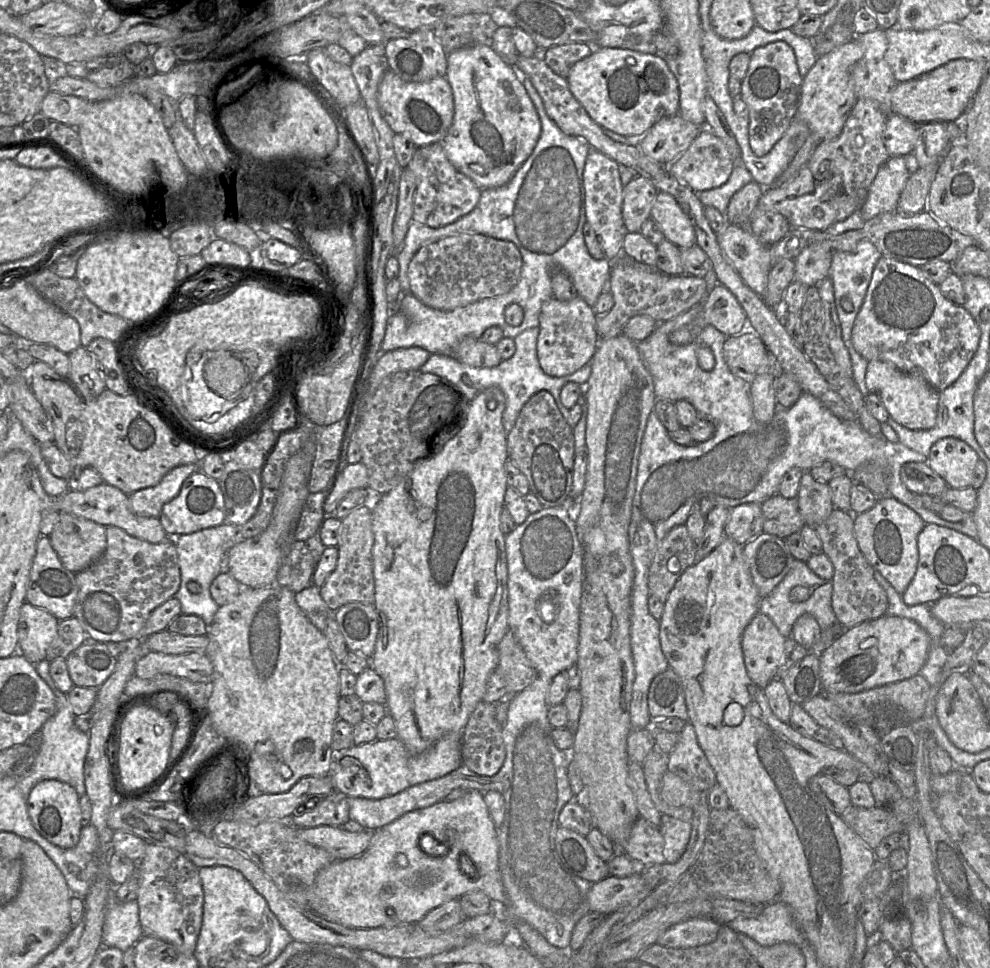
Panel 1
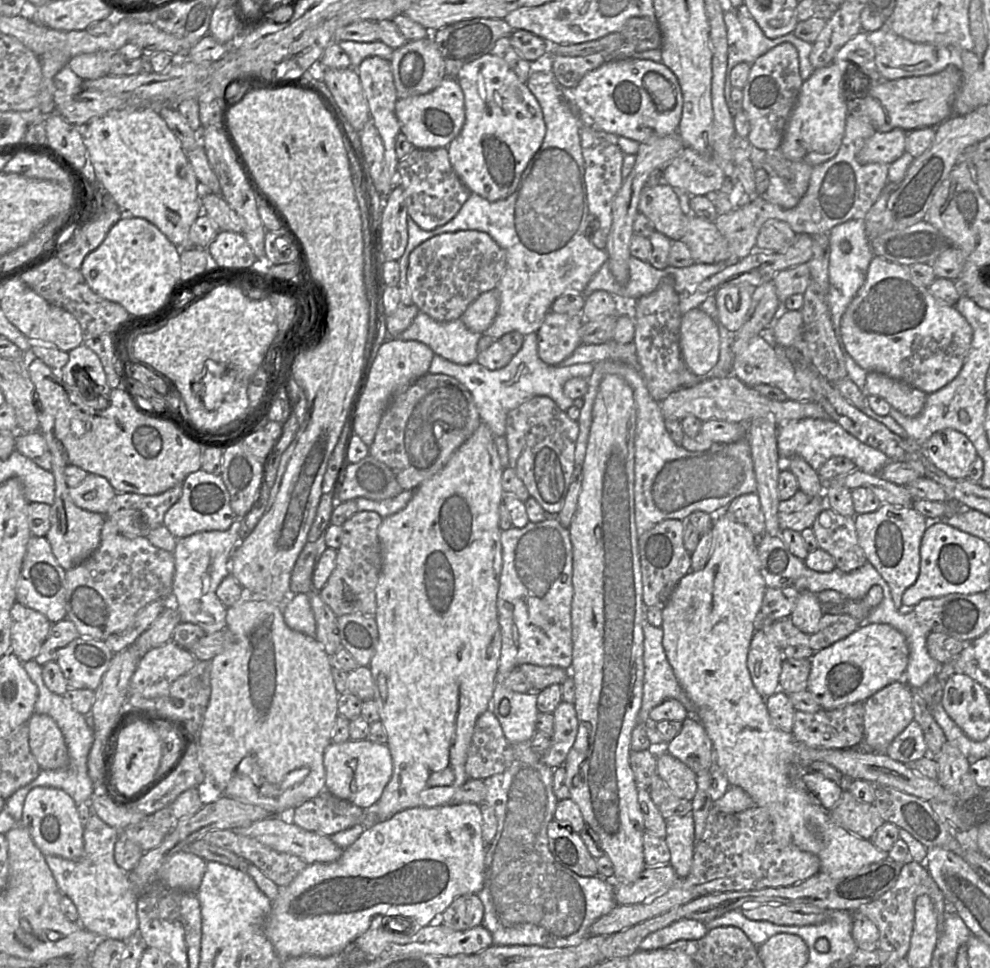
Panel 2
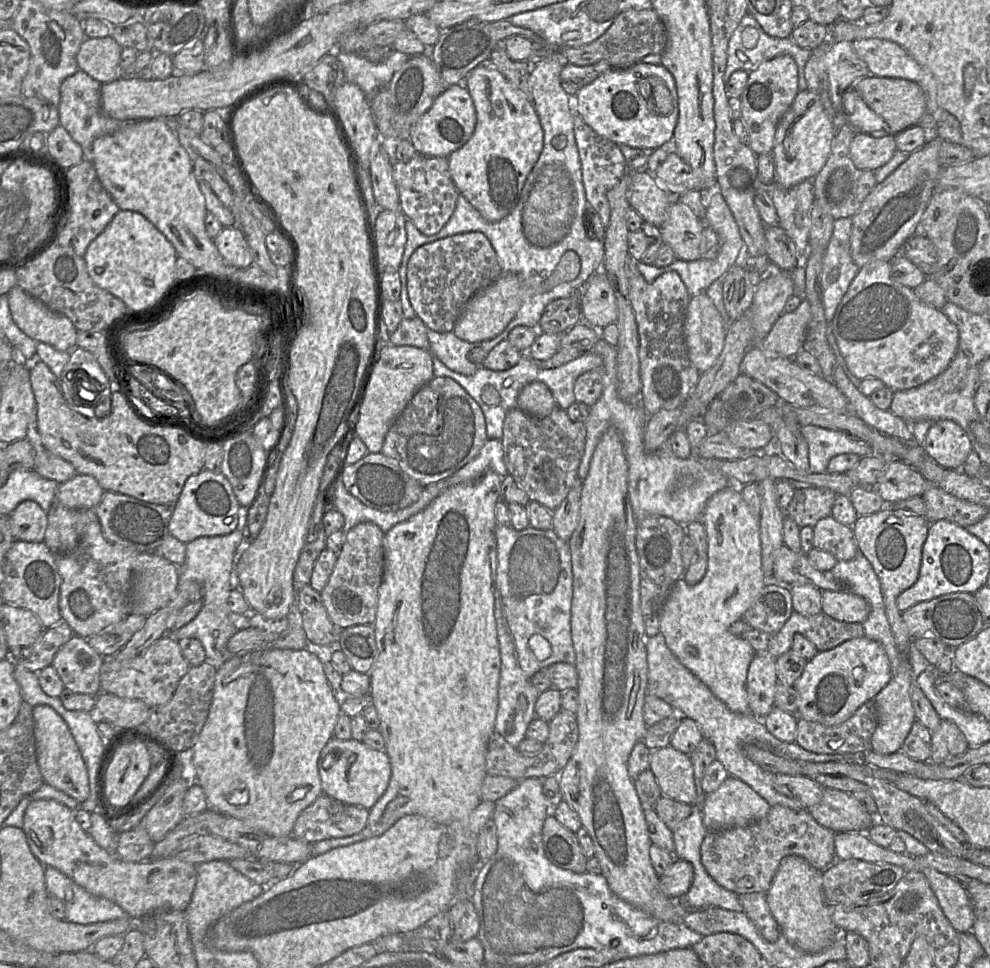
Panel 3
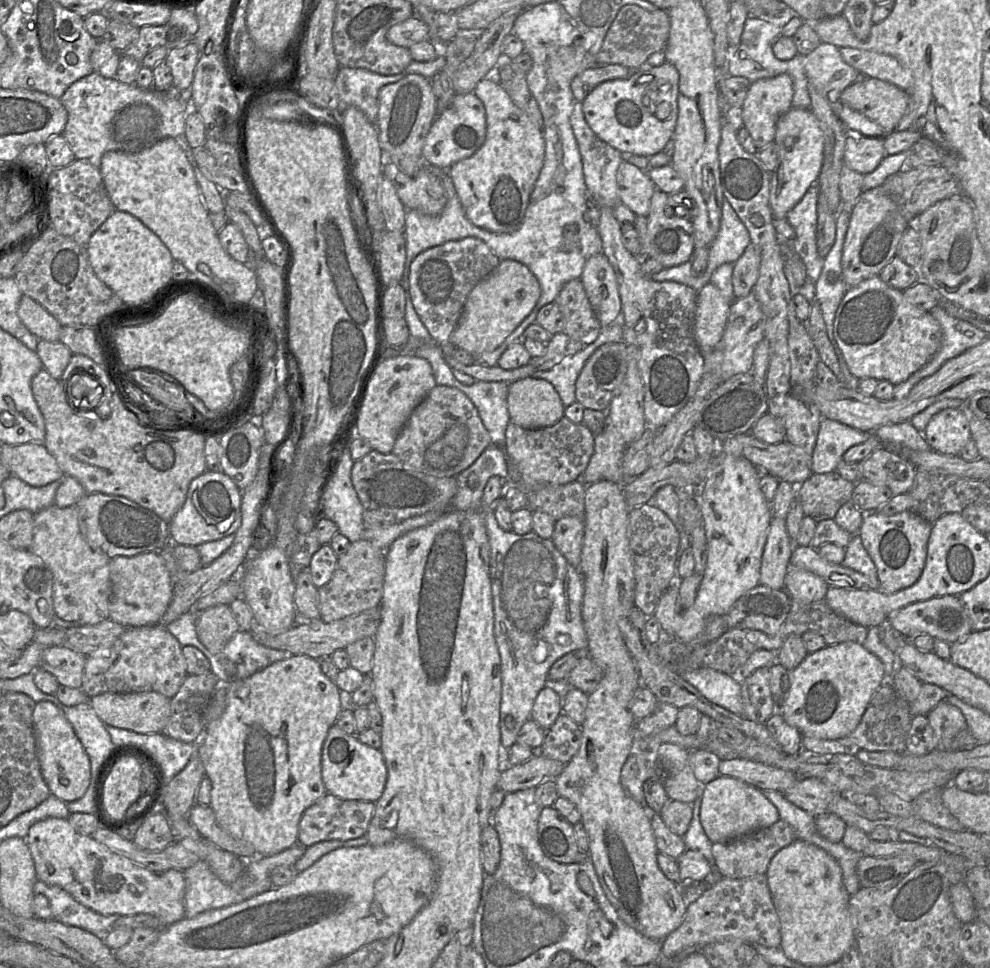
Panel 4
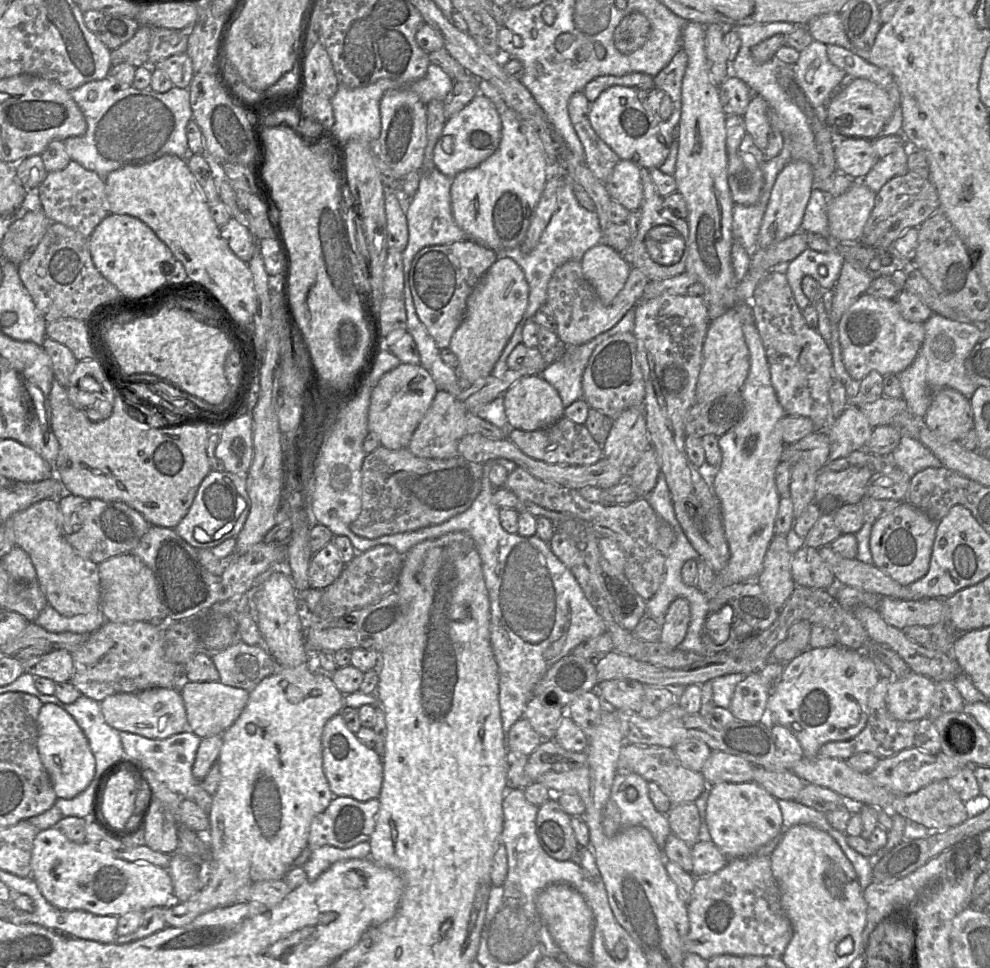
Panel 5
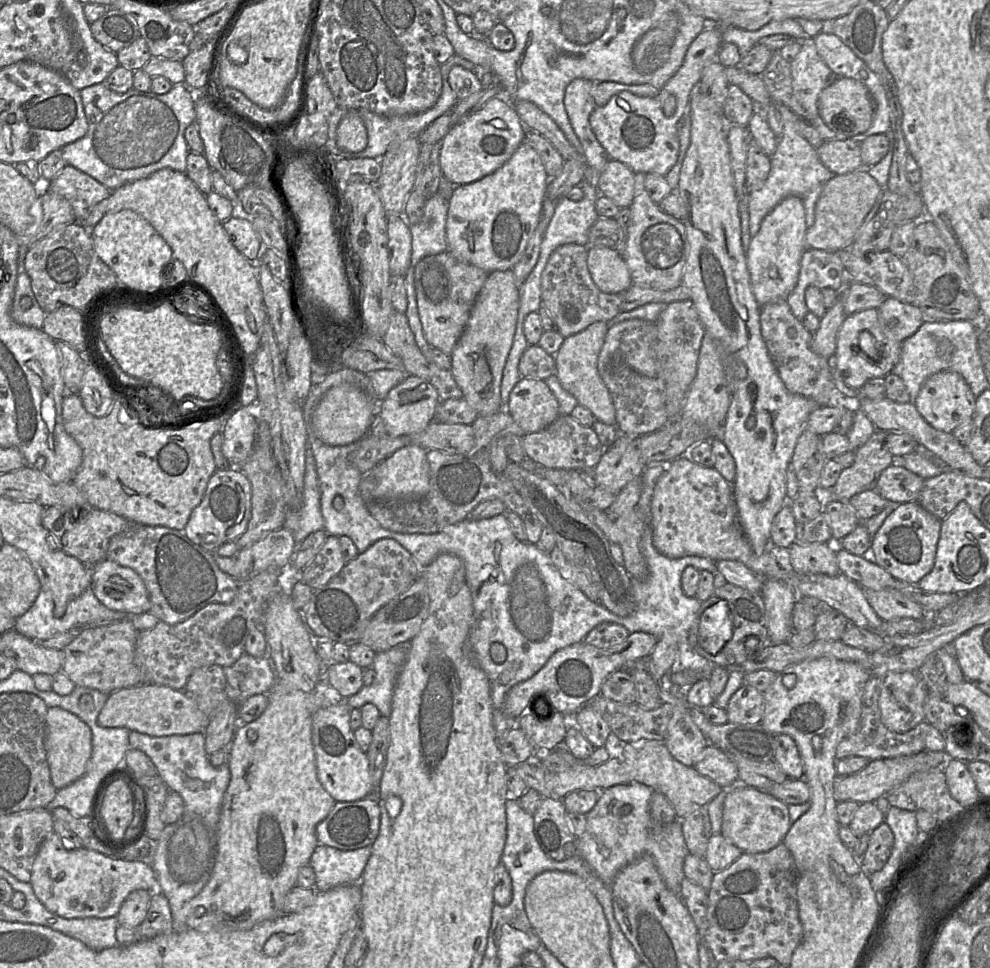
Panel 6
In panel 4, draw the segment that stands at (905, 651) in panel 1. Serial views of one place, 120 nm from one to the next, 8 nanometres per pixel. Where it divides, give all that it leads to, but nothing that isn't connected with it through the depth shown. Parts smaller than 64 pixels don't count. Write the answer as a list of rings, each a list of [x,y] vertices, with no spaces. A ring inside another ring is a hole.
[[[841,642],[825,646],[808,653],[807,657],[793,670],[789,671],[789,690],[778,712],[791,726],[797,728],[802,736],[835,740],[853,732],[878,688],[885,683],[884,666],[880,659],[863,645],[855,642]]]

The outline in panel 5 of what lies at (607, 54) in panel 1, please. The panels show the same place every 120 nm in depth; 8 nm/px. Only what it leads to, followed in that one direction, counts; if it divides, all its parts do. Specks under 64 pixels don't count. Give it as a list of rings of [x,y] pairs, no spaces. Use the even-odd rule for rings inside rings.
[[[681,49],[672,58],[669,64],[663,68],[654,78],[655,87],[641,89],[638,87],[626,87],[614,85],[604,90],[599,97],[591,103],[589,121],[591,127],[621,160],[630,160],[641,169],[659,168],[667,159],[673,142],[673,130],[678,126],[682,109],[682,81],[687,67],[687,54]],[[665,95],[669,95],[673,102],[673,113],[664,121],[658,115],[659,104]]]

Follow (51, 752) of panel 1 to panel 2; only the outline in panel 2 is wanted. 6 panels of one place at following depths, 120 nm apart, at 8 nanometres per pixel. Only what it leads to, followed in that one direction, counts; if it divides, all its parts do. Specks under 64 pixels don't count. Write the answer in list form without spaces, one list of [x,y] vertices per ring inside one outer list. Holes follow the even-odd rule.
[[[35,660],[23,663],[23,667],[32,682],[36,685],[38,695],[34,705],[34,712],[47,714],[54,719],[61,730],[68,751],[68,764],[64,768],[55,770],[41,769],[38,776],[27,785],[15,791],[6,802],[6,810],[20,824],[24,801],[27,794],[35,787],[45,786],[59,788],[69,794],[78,805],[82,802],[89,802],[94,793],[93,783],[87,771],[87,759],[94,741],[94,732],[85,721],[85,716],[71,707],[63,695],[58,695],[50,691],[42,677],[42,666]]]

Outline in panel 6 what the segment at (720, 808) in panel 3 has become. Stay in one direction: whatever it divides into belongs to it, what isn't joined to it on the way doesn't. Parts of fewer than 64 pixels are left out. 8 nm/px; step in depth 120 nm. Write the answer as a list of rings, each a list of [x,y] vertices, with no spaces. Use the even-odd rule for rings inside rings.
[[[740,783],[725,797],[721,834],[743,853],[771,850],[783,841],[791,825],[788,805],[766,791]]]

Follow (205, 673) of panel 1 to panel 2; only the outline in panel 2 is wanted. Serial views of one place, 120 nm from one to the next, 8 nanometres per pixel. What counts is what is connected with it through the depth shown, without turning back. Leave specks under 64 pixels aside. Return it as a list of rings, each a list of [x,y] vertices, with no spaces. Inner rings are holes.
[[[173,641],[148,651],[138,662],[130,679],[129,695],[144,698],[169,696],[171,684],[189,672],[196,658]]]

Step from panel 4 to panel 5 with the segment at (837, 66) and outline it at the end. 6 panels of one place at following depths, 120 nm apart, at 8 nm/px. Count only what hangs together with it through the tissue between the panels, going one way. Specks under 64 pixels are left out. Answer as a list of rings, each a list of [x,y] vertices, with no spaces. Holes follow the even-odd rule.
[[[813,40],[793,66],[796,83],[804,92],[821,122],[826,122],[827,103],[832,94],[847,82],[847,74],[831,63],[827,45]]]

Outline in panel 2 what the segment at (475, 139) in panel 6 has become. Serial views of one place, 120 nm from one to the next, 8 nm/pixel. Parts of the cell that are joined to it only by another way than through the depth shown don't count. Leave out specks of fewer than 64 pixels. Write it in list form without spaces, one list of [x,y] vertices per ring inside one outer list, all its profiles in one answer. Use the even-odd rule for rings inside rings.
[[[445,77],[437,88],[427,94],[398,99],[395,112],[400,132],[416,149],[447,147],[465,122],[464,94],[456,78]]]

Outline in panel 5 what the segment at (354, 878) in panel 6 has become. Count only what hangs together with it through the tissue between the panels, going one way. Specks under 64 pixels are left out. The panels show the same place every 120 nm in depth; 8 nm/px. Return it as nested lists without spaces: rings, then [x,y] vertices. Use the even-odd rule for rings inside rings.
[[[369,841],[359,843],[351,848],[320,846],[313,848],[308,860],[302,866],[308,880],[316,880],[323,872],[338,861],[349,859],[370,859]]]

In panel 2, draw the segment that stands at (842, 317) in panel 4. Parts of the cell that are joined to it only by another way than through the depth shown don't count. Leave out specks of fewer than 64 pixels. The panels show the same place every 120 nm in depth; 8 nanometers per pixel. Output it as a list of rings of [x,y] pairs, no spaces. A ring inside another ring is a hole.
[[[874,256],[866,278],[844,312],[840,333],[845,349],[867,372],[876,371],[926,394],[952,381],[968,355],[973,330],[954,306],[939,303],[915,280],[908,266]]]

